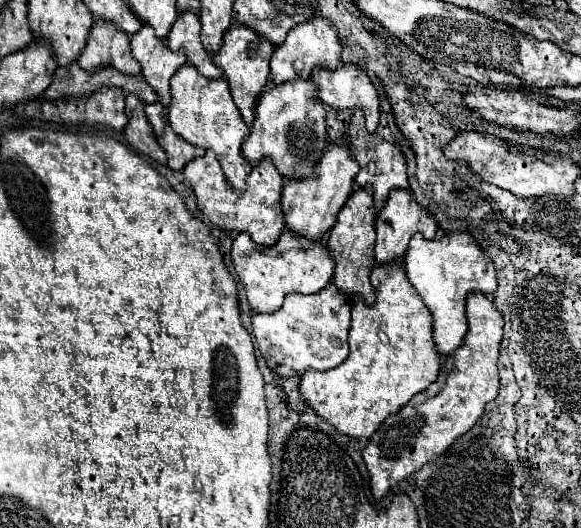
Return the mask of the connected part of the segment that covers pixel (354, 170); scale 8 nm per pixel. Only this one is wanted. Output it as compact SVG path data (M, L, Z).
M347 137L329 143L329 147L323 151L323 157L315 165L315 175L309 179L289 179L283 189L283 213L287 229L295 231L301 237L319 241L327 235L327 231L335 225L337 213L349 199L353 191L353 179L359 173L357 161L351 157L351 151L347 149Z

